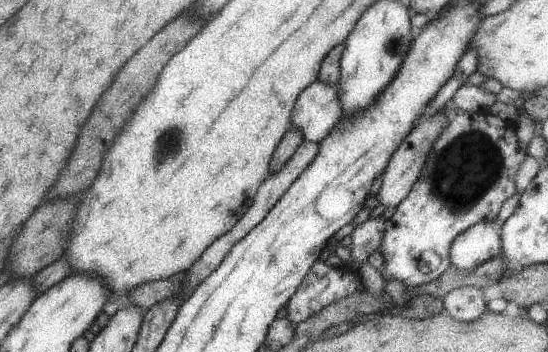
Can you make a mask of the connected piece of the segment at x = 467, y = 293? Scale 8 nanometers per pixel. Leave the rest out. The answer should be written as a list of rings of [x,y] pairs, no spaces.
[[[459,284],[443,297],[443,306],[454,319],[469,322],[486,312],[487,303],[480,288]]]

